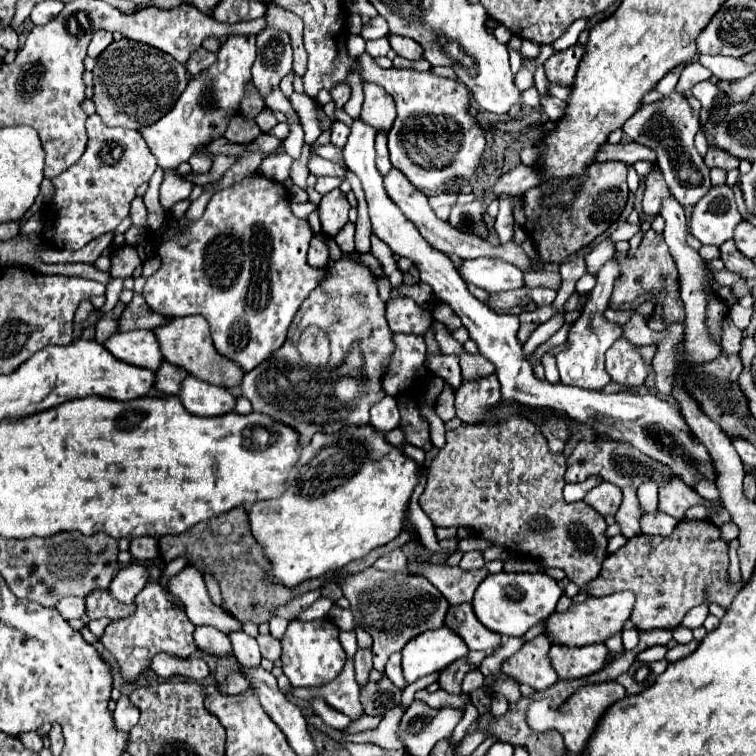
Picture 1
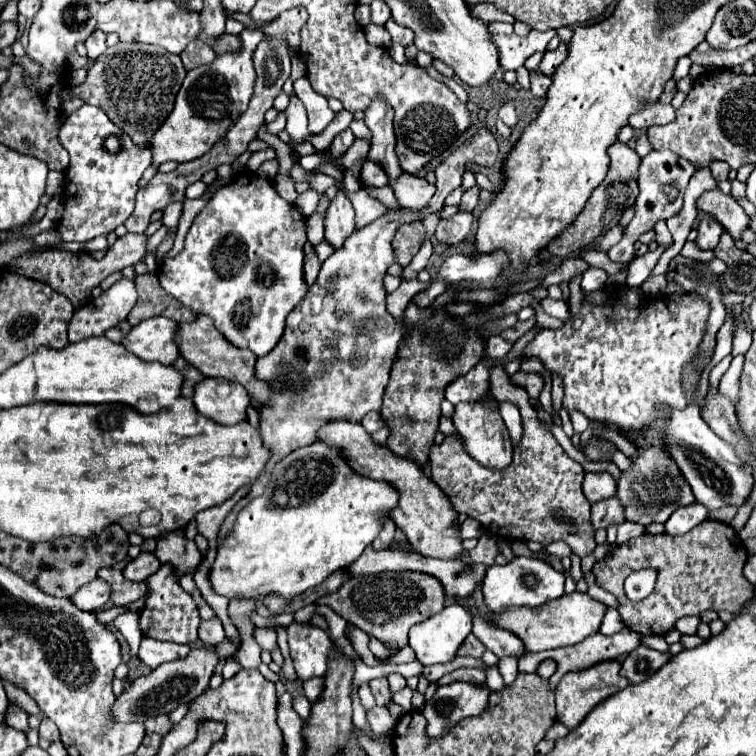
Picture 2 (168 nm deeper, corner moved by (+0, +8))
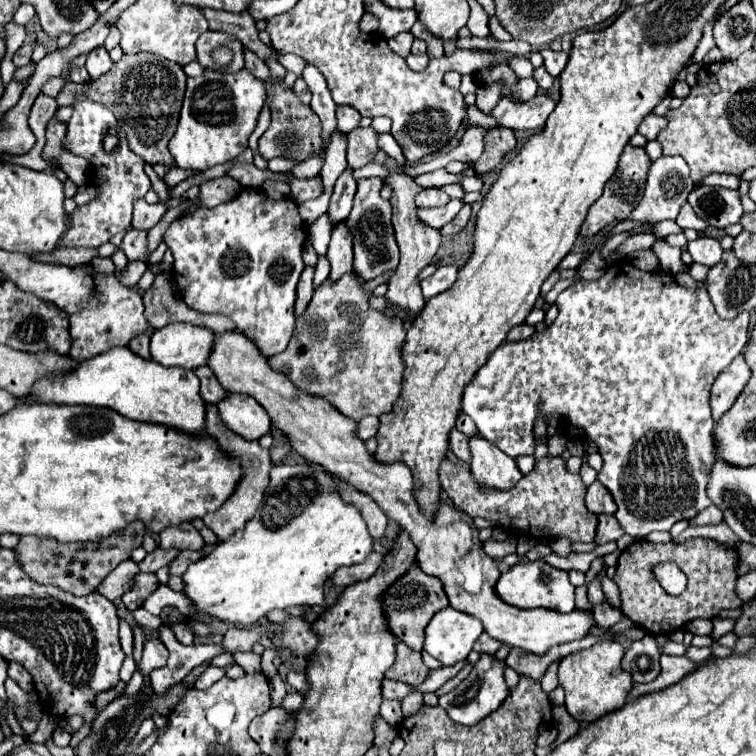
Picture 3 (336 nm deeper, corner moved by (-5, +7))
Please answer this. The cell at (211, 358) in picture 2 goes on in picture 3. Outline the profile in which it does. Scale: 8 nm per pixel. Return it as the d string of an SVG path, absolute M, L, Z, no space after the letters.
M239 332L219 334L209 358L209 368L215 372L219 384L227 392L253 396L267 410L273 426L287 436L291 448L299 456L303 456L311 464L325 466L331 474L369 494L379 504L379 508L411 536L413 544L417 546L417 566L425 574L441 580L449 604L481 620L485 632L491 638L505 642L513 648L523 648L525 652L541 654L547 652L551 646L579 640L589 634L591 626L595 624L591 612L573 610L569 614L561 614L545 608L521 610L505 604L495 592L495 584L501 572L497 568L497 562L483 552L483 542L479 540L479 530L473 520L447 504L441 504L433 522L427 520L411 492L411 470L403 462L375 462L375 458L367 452L365 442L355 436L353 428L357 428L357 422L335 410L325 398L299 390L285 374L275 372L269 366L267 358L261 356L259 348L249 338Z

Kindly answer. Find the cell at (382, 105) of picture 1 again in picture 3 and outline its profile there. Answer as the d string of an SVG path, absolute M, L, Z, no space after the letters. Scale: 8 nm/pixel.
M387 158L385 166L389 168L391 176L387 178L387 184L393 188L393 198L391 198L391 206L393 206L393 228L395 228L395 236L397 236L397 244L399 244L399 250L401 250L401 262L393 274L393 280L387 282L389 290L385 294L385 300L387 300L387 310L383 310L385 316L389 318L397 318L397 310L405 310L407 316L409 316L409 322L413 322L423 306L425 306L425 298L421 294L421 286L419 286L419 272L431 264L439 244L441 244L441 234L439 230L435 228L427 228L425 224L419 222L417 214L415 214L415 196L419 190L423 190L423 186L417 186L415 180L401 170L401 166L393 160L393 158Z

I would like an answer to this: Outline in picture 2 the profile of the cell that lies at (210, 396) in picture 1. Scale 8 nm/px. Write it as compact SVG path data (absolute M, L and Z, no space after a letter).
M206 377L200 383L196 383L194 405L202 415L214 419L220 425L236 425L242 419L246 419L246 407L250 405L250 395L240 383L234 383L234 381L228 381L228 379Z

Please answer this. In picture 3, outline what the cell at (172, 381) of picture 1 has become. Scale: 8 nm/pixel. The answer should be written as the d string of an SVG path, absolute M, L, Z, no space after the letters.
M201 366L195 370L197 378L201 380L201 398L207 404L217 404L221 400L225 400L229 396L229 392L219 384L219 380L215 378L213 370L209 366Z

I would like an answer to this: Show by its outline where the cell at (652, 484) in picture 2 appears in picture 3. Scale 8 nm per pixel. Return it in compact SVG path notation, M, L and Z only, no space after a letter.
M629 258L615 260L619 264L609 264L601 278L597 280L577 280L573 286L569 286L565 292L559 294L557 306L559 316L557 320L547 326L543 332L535 332L533 336L521 340L521 342L505 342L499 346L493 356L489 356L487 364L477 372L473 382L465 388L463 394L463 412L475 422L479 434L495 444L501 452L505 452L511 458L533 454L535 452L535 420L537 412L543 416L543 420L557 418L563 422L563 426L569 430L581 430L587 440L593 440L599 446L599 454L603 458L603 468L597 474L597 480L611 492L617 512L615 518L621 524L621 528L631 536L647 536L655 530L671 530L671 526L679 520L691 520L701 510L709 508L713 502L709 502L707 496L707 482L709 482L709 468L713 468L713 418L711 418L711 406L709 406L709 394L715 378L739 356L747 344L747 324L749 324L749 312L739 314L731 322L723 322L715 306L709 300L709 294L705 288L683 288L677 284L675 276L667 272L643 272L637 266L631 264Z

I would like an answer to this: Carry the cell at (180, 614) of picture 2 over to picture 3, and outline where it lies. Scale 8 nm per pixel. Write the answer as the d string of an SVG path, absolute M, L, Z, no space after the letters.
M181 552L181 554L171 562L171 570L169 570L169 574L183 576L185 570L189 568L189 564L195 562L195 560L201 560L201 558L203 558L203 552Z

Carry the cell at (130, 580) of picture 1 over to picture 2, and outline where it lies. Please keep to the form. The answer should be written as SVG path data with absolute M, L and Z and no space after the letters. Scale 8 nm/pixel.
M140 553L136 559L126 563L126 567L122 569L122 575L128 581L146 581L154 571L158 571L158 567L160 567L160 561L156 559L154 553Z

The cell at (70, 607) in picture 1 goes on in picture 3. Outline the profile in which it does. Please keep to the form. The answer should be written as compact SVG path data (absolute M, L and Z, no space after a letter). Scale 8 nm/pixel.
M125 560L99 584L97 592L107 600L121 598L127 590L133 588L133 580L137 574L139 574L139 566L133 560Z

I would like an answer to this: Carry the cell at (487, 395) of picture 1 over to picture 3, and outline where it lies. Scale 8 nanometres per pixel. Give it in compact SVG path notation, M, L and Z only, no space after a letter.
M481 434L469 438L473 462L471 472L477 478L479 488L507 490L513 488L523 476L511 456L505 456L497 446L489 444Z

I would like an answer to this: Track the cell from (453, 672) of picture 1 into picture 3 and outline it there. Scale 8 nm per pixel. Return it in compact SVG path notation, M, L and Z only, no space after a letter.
M483 632L483 634L479 636L479 640L475 642L475 648L473 648L473 650L475 650L475 652L485 652L485 654L495 654L501 646L503 646L503 644L501 644L499 640L493 640L489 634Z

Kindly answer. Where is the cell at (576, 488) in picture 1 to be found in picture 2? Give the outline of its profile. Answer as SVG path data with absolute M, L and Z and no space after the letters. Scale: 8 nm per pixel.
M586 473L582 483L584 495L590 503L616 495L616 481L610 473Z

